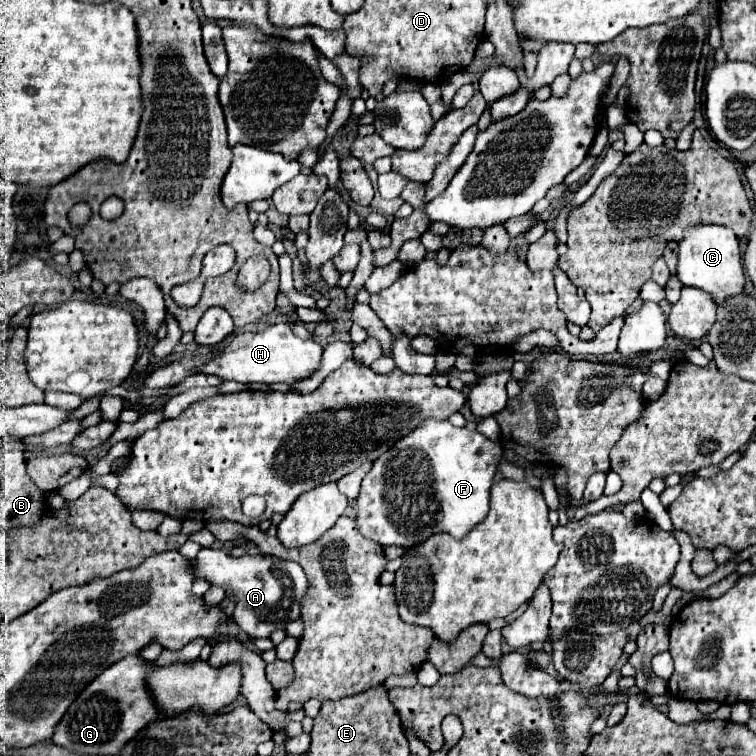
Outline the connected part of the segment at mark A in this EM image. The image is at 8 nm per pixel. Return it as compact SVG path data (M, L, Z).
M202 549L190 561L194 575L206 579L210 585L222 587L226 597L234 597L234 623L250 637L270 637L276 629L286 629L286 625L300 617L300 601L302 593L308 589L306 575L302 567L294 561L284 561L270 555L244 555L244 557L230 557L224 551L216 549Z

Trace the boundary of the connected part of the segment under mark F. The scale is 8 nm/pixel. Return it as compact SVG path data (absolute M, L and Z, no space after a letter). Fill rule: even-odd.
M424 421L420 429L412 435L400 439L388 453L380 455L372 469L362 479L360 495L354 501L358 531L382 547L416 547L436 533L448 533L454 539L464 539L476 525L484 521L490 509L490 489L494 485L494 475L502 459L502 445L490 441L478 431L458 429L450 421Z

